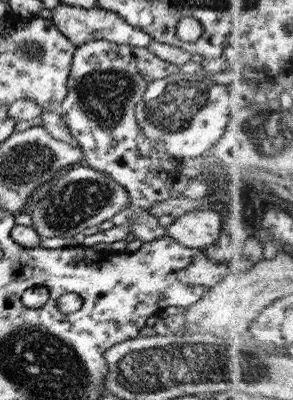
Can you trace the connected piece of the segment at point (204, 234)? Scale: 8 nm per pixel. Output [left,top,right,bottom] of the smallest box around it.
[166,210,220,251]

